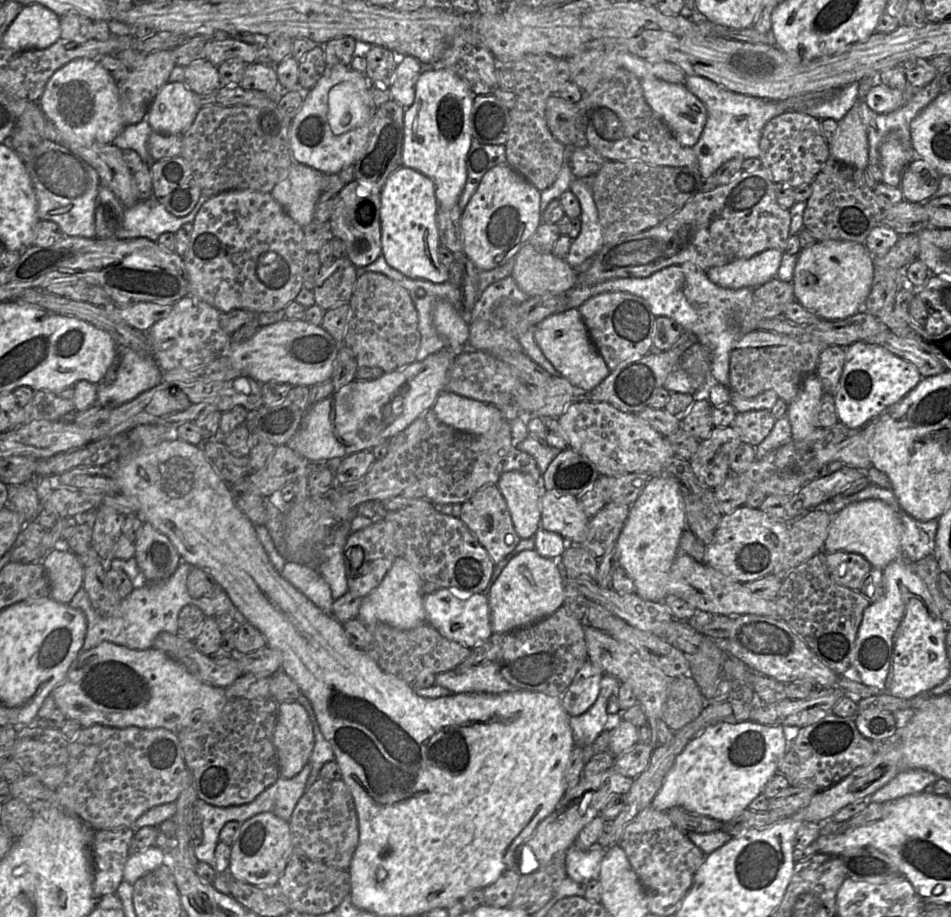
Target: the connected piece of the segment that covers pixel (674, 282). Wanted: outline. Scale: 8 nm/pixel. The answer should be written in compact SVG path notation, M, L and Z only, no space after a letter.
M686 262L663 268L646 278L619 278L593 286L576 286L566 294L566 309L577 309L589 298L606 292L626 292L643 298L656 316L665 316L680 324L684 331L698 337L710 353L710 381L726 387L730 385L730 352L738 339L731 340L734 331L728 328L730 321L743 321L741 333L758 330L762 317L756 314L753 306L754 288L726 289L709 280L706 273L695 264Z

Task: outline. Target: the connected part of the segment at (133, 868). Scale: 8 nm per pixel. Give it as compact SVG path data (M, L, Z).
M158 846L130 855L124 867L123 880L133 885L142 876L161 867L166 859L166 851Z

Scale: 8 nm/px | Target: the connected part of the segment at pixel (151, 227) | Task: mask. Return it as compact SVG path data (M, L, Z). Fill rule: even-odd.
M152 186L152 196L144 201L138 201L135 205L124 210L123 223L116 233L115 237L119 239L130 239L130 238L147 238L152 241L157 241L159 236L165 232L176 233L179 228L186 224L194 221L197 213L199 212L201 206L209 199L208 196L202 195L199 198L194 209L186 216L177 217L170 212L153 196L153 186Z

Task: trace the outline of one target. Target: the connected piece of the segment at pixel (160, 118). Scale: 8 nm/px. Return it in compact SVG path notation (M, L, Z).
M183 81L167 82L150 104L146 120L153 131L183 135L200 108L198 94L192 92Z

